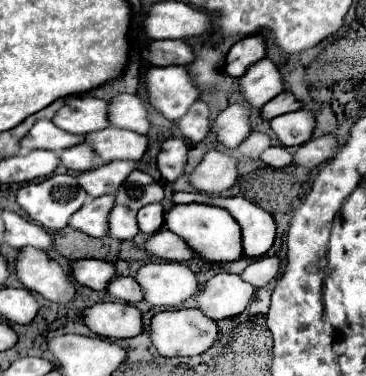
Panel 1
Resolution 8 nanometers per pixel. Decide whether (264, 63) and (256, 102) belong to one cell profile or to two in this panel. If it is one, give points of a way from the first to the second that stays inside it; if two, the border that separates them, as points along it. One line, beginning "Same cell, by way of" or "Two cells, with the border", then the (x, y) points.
Same cell, by way of (267, 79)

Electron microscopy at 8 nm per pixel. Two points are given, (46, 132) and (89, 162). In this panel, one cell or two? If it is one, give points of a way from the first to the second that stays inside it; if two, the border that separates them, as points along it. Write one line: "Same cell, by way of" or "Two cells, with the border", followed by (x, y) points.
Two cells, with the border (58, 153), (58, 151), (61, 151), (62, 149), (72, 148), (77, 144), (82, 144), (84, 141)

